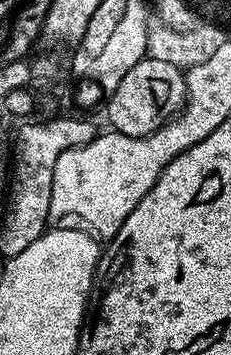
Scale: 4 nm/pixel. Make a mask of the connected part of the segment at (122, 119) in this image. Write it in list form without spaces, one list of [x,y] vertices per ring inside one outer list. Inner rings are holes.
[[[148,56],[141,58],[123,80],[119,80],[119,88],[109,95],[109,122],[114,131],[123,136],[145,138],[165,125],[170,118],[176,116],[185,105],[185,74],[175,64],[166,61],[151,59]]]

